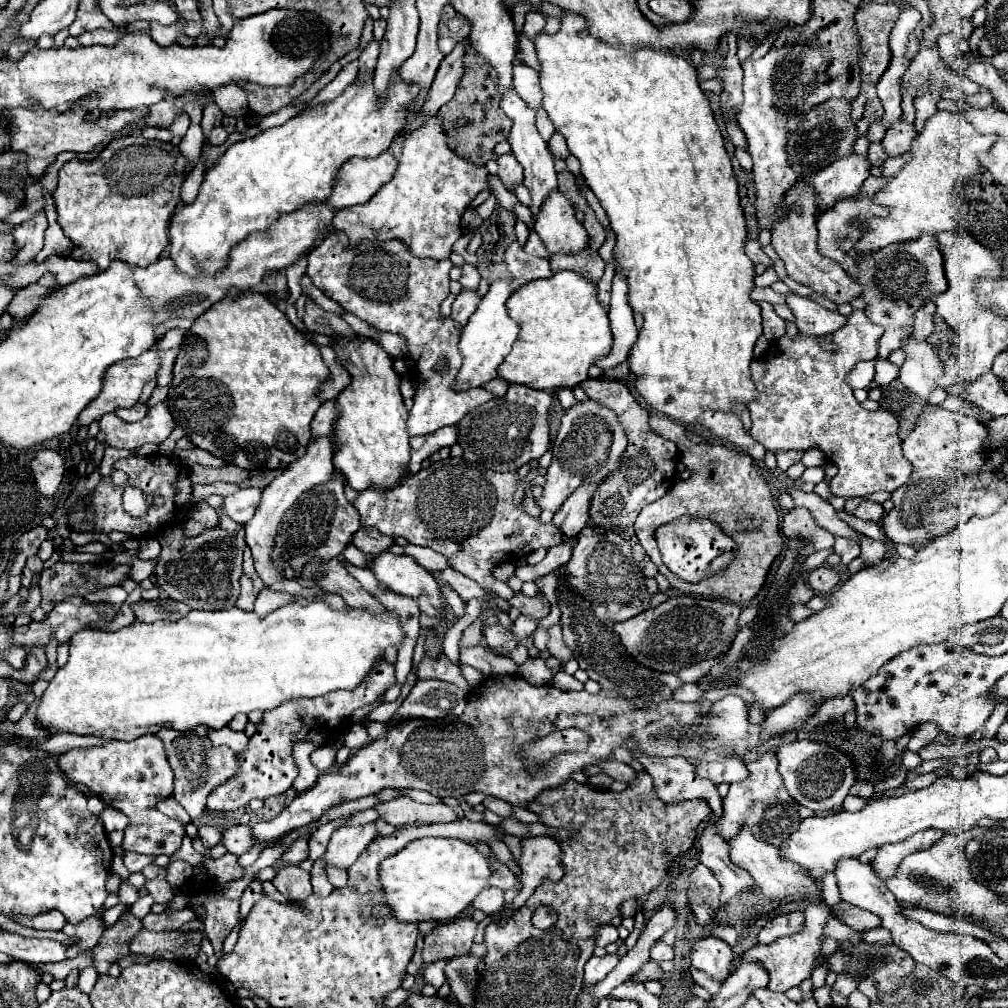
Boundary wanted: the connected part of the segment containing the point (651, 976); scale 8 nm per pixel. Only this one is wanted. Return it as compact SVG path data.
M647 958L643 964L641 964L641 968L639 968L639 972L631 978L633 982L647 982L647 980L659 980L661 978L661 966L659 966L659 962L655 962L653 958Z

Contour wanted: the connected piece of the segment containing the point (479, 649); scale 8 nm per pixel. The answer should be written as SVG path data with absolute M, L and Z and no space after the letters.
M481 644L461 646L461 662L481 670L487 678L503 676L503 674L517 674L517 668L519 668L509 656L497 656L489 652L487 648L483 648Z

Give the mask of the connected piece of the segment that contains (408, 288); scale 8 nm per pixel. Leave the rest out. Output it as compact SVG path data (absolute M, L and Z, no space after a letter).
M335 230L309 254L307 276L317 288L373 328L405 338L409 370L417 382L415 404L407 420L411 436L425 436L443 426L457 424L473 408L495 398L485 388L461 392L453 388L463 366L463 356L457 348L463 328L453 318L441 318L441 302L449 294L451 266L451 260L437 262L413 256L401 240L361 240L351 246L349 236Z

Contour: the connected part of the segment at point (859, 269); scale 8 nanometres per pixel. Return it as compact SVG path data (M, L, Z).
M869 196L839 198L831 208L819 212L817 216L817 248L821 256L827 256L841 264L841 268L863 288L861 298L865 300L865 314L873 324L883 326L883 336L879 338L879 358L889 358L889 354L901 348L903 340L913 332L915 312L925 306L931 298L947 290L943 258L937 240L923 234L915 240L897 242L889 248L881 248L871 254L859 254L853 246L867 232L867 220L887 214L887 208L873 202Z

